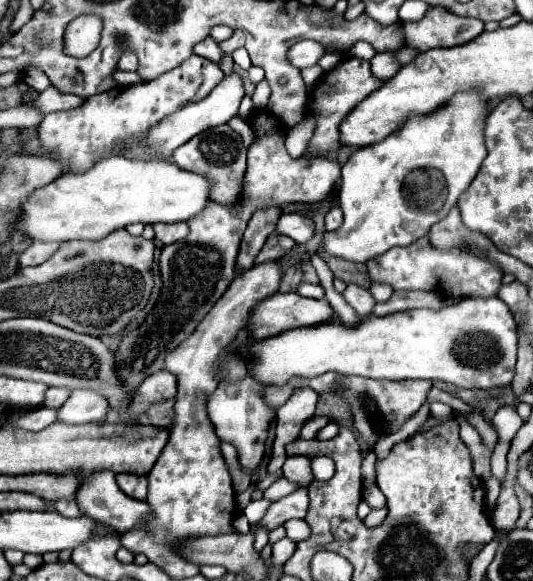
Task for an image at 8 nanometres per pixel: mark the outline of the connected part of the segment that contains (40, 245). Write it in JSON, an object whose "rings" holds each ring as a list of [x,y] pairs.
{"rings":[[[32,241],[32,245],[22,251],[20,255],[20,265],[22,267],[30,267],[30,265],[40,265],[42,261],[46,261],[50,255],[54,255],[54,251],[58,249],[58,243],[50,241]]]}

